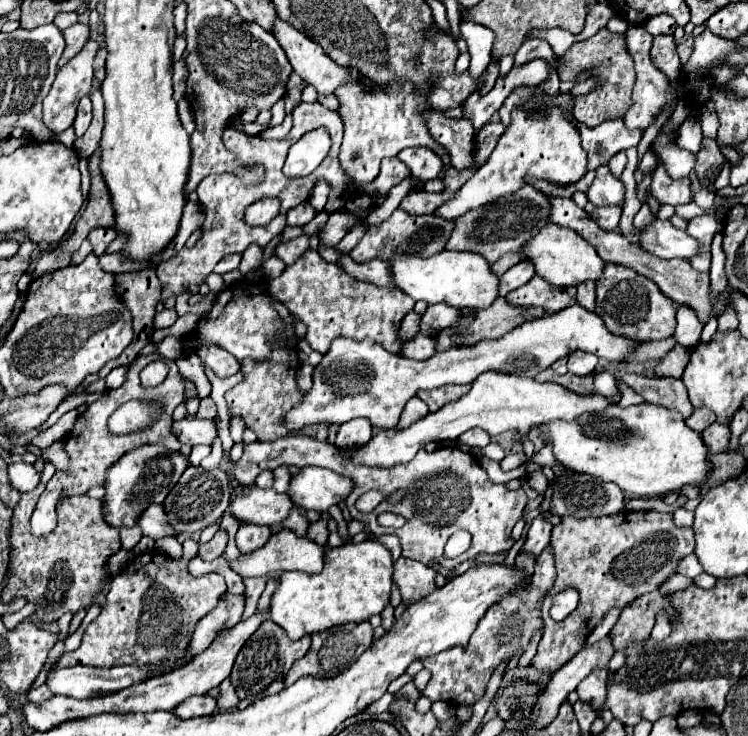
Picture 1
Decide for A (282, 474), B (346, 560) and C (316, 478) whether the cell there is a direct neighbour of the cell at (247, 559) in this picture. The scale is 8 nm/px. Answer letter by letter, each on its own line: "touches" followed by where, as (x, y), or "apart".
A: apart
B: touches (305, 572)
C: apart

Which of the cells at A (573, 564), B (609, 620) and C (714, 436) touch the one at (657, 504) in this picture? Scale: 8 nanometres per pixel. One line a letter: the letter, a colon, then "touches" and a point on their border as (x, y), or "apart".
A: touches (647, 510)
B: apart
C: apart

